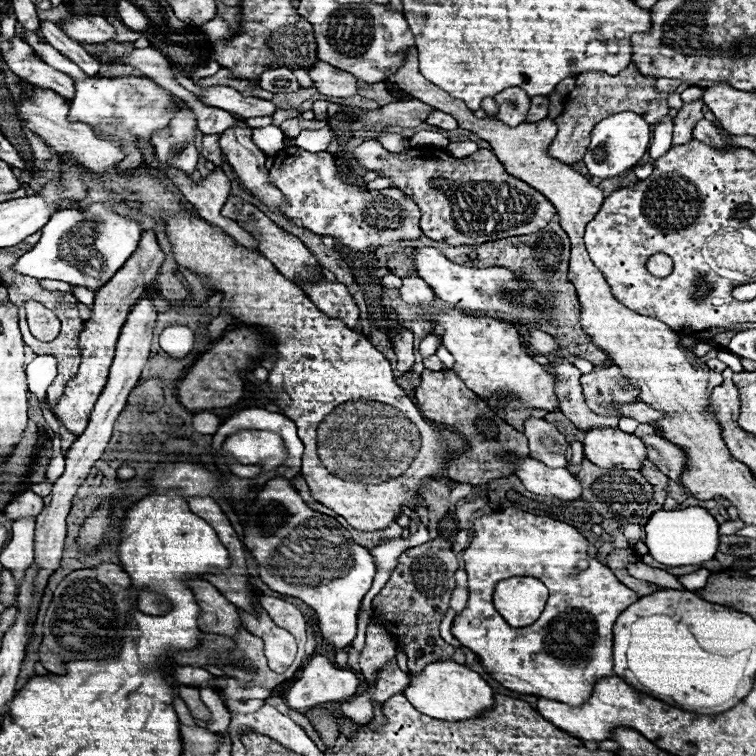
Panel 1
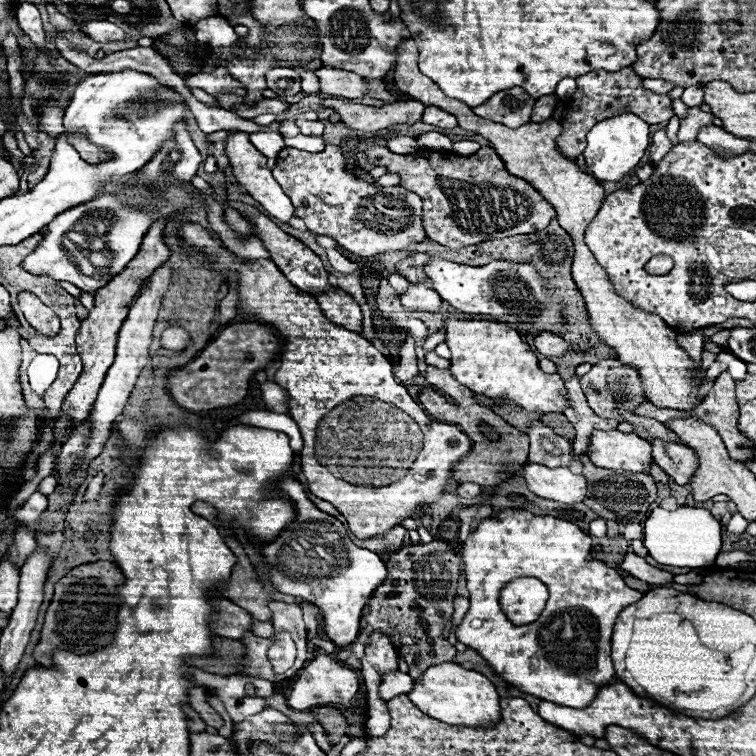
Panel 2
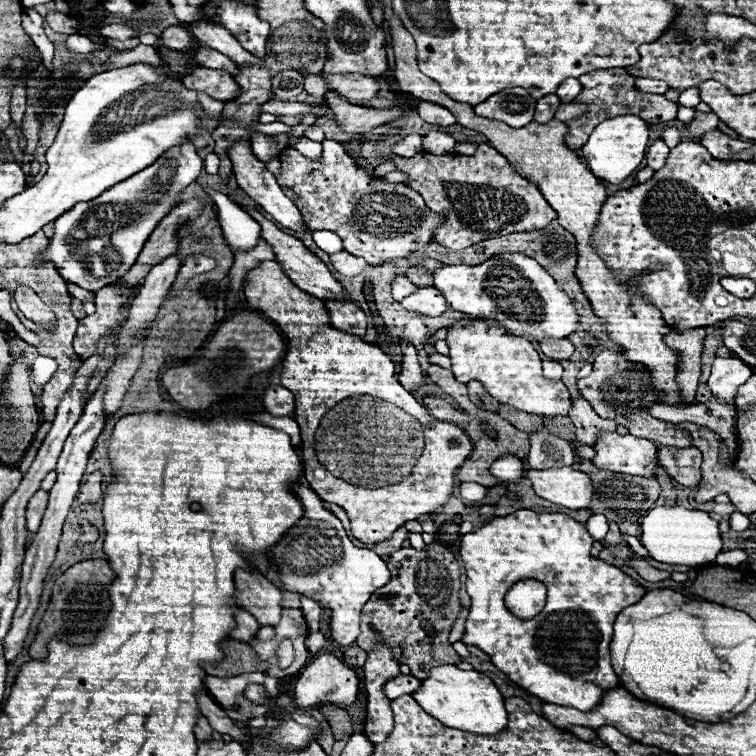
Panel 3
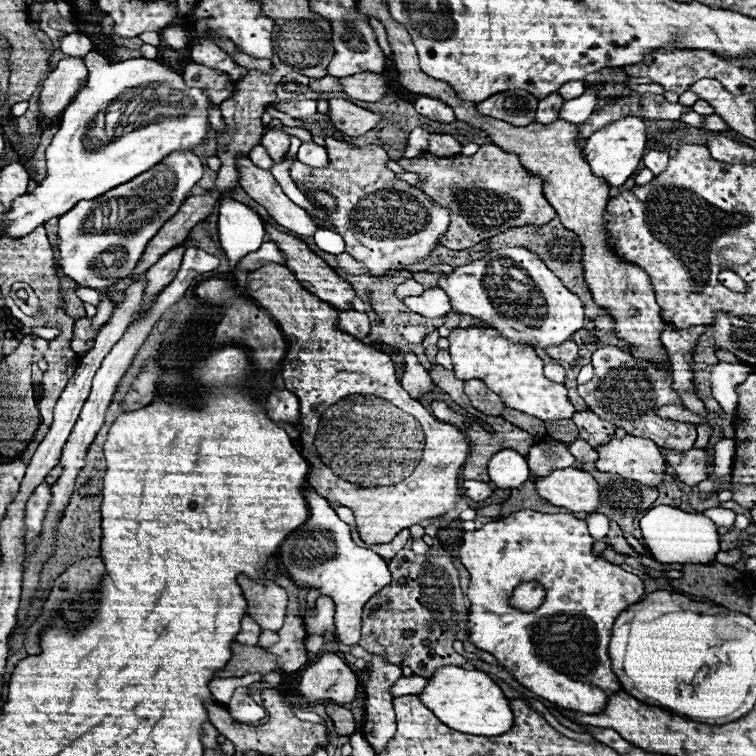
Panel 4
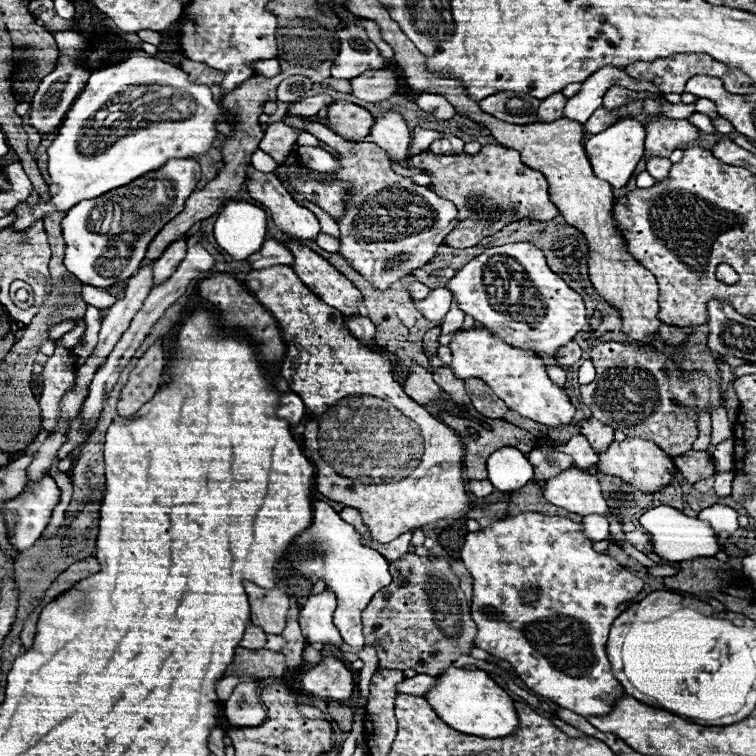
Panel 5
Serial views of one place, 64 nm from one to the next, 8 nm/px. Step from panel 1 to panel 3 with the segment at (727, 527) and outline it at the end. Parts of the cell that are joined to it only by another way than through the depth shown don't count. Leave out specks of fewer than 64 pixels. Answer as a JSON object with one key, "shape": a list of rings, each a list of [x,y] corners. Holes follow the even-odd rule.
{"shape":[[[734,512],[734,514],[730,516],[730,528],[732,528],[732,530],[744,532],[748,526],[750,526],[748,516],[744,516],[744,514],[740,514],[740,512]]]}

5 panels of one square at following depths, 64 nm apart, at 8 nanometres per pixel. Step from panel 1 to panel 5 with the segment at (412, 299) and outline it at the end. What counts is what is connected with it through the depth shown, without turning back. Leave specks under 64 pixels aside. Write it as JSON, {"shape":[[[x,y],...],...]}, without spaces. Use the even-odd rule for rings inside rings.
{"shape":[[[436,288],[430,292],[426,300],[416,300],[416,308],[424,314],[426,320],[442,322],[446,312],[450,310],[450,302],[452,302],[452,292],[448,288]]]}

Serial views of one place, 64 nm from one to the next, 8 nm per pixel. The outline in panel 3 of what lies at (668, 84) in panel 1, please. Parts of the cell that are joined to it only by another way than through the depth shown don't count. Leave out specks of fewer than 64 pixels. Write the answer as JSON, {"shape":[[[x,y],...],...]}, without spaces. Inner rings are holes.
{"shape":[[[636,78],[636,88],[650,94],[664,94],[668,90],[666,84],[662,84],[660,80],[642,80],[642,78]]]}

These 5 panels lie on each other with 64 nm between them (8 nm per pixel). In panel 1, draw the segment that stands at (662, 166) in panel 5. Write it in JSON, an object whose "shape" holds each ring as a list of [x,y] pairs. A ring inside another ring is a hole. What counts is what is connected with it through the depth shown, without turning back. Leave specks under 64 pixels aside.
{"shape":[[[662,122],[656,126],[654,134],[652,134],[652,144],[648,148],[648,154],[658,160],[660,156],[664,156],[672,146],[672,122]]]}

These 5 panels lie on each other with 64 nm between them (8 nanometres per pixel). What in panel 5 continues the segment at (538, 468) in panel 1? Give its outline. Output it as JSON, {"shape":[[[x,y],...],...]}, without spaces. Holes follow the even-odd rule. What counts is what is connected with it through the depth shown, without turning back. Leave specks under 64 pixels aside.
{"shape":[[[568,468],[556,478],[542,482],[542,488],[550,504],[564,508],[572,514],[580,514],[580,516],[588,516],[588,514],[608,516],[610,514],[610,508],[606,500],[602,498],[598,478],[578,468]]]}

